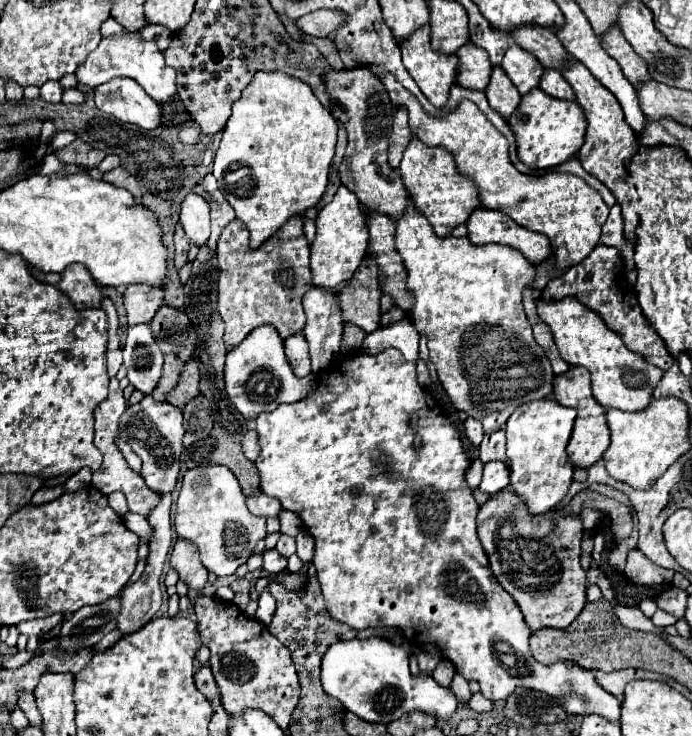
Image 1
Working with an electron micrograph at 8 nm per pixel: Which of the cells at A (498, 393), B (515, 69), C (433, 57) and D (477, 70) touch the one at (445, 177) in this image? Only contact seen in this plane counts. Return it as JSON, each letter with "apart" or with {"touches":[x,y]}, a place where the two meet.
{"A":{"touches":[428,221]},"B":"apart","C":"apart","D":"apart"}

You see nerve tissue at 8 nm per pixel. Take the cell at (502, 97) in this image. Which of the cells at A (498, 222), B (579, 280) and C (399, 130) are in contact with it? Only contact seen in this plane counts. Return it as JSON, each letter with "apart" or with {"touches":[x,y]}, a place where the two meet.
{"A":"apart","B":"apart","C":"apart"}

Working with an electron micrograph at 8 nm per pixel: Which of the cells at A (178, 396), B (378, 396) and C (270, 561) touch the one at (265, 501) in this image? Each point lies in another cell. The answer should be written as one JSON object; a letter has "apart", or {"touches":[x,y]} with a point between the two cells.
{"A":"apart","B":{"touches":[272,496]},"C":"apart"}

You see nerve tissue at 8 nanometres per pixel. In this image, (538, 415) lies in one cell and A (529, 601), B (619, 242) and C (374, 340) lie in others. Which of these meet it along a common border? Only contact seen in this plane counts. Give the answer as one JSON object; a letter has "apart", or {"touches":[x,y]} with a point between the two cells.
{"A":{"touches":[527,507]},"B":"apart","C":"apart"}

